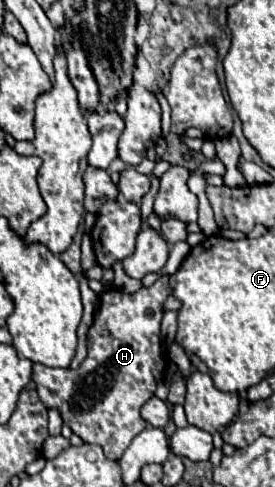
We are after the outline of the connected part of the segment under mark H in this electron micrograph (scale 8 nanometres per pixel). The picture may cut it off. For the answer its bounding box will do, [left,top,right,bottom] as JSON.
[33,275,169,461]

